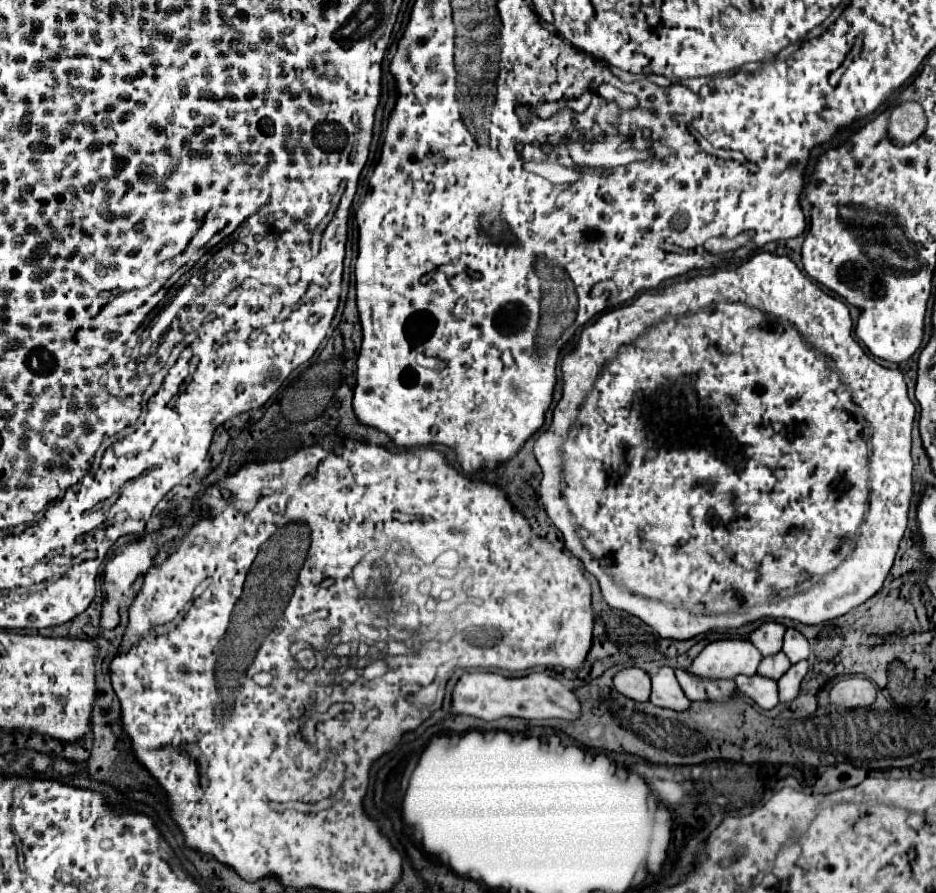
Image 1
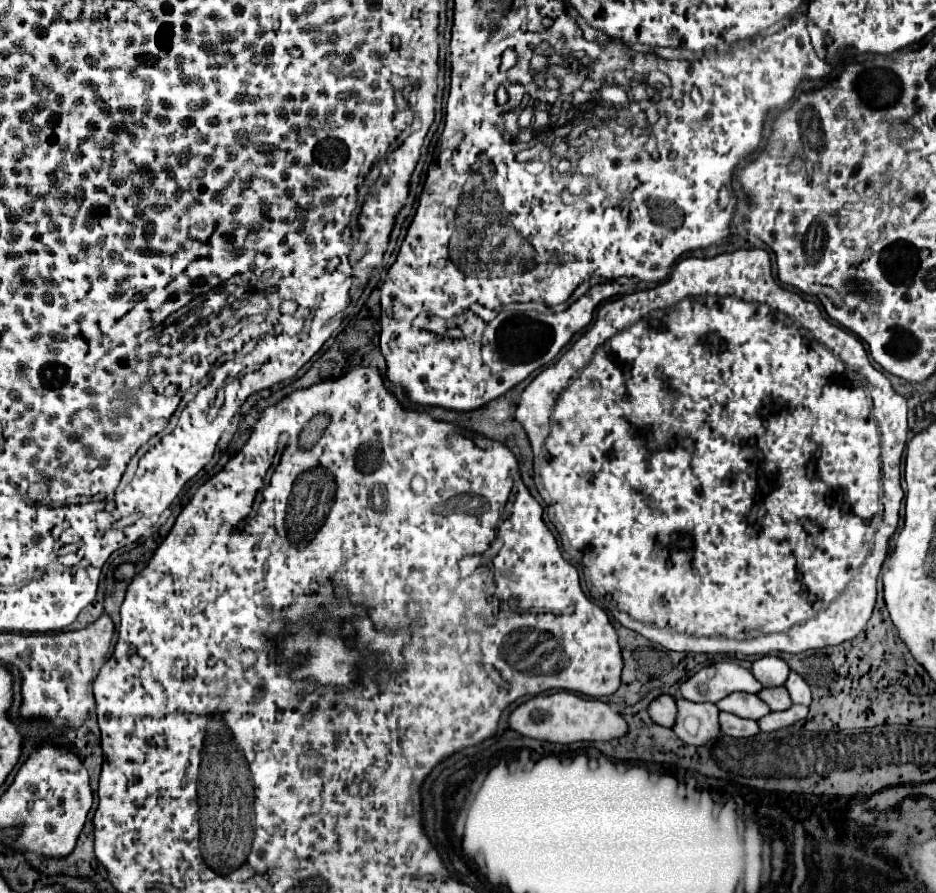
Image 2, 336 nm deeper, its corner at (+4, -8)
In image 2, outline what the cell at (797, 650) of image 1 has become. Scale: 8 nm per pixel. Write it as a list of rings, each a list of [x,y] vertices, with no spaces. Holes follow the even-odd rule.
[[[790,671],[788,675],[788,681],[784,683],[790,697],[792,697],[792,703],[802,703],[802,705],[810,705],[812,697],[810,697],[810,687],[808,683],[796,673],[796,671]]]

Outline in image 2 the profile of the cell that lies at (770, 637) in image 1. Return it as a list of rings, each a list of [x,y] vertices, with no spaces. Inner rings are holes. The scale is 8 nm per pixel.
[[[766,655],[760,657],[752,663],[752,675],[764,685],[764,687],[778,687],[784,685],[788,679],[790,667],[784,659],[774,657],[774,655]]]

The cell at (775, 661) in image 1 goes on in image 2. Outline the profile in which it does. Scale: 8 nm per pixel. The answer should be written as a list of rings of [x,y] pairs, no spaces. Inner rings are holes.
[[[764,687],[760,693],[758,693],[758,697],[772,709],[772,711],[784,711],[784,709],[788,709],[790,705],[792,705],[792,701],[790,701],[790,695],[788,695],[788,691],[784,689],[784,687]]]

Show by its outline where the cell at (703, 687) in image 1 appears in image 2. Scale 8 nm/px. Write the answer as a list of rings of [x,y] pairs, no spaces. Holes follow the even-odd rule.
[[[720,711],[720,731],[726,735],[732,735],[732,737],[752,737],[760,731],[760,727],[756,721],[742,719],[738,715]]]

